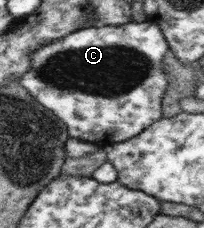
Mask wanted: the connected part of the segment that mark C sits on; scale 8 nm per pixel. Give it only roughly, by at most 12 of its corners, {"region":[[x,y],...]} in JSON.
{"region":[[149,20],[79,28],[18,83],[101,146],[161,118]]}

